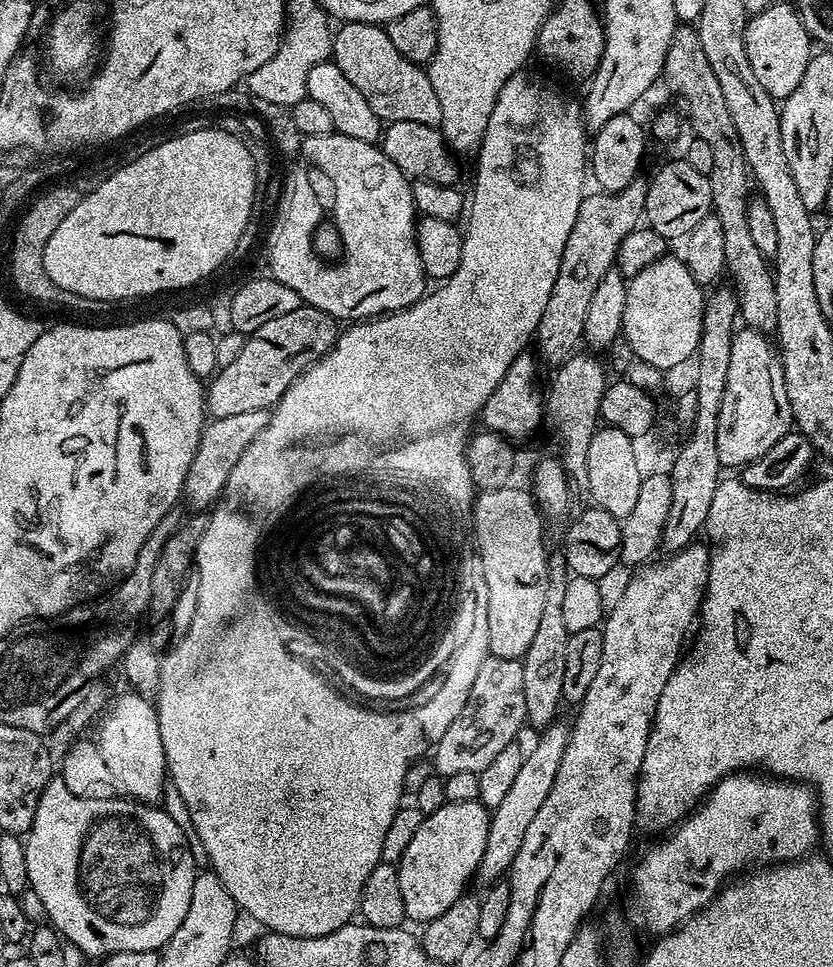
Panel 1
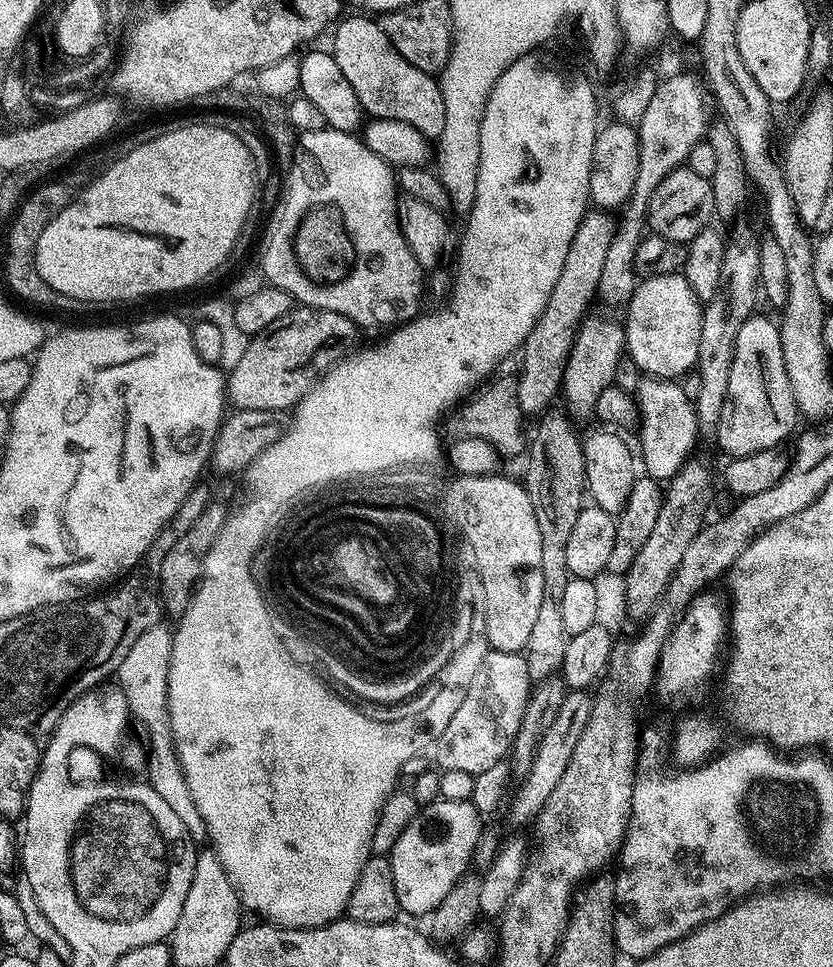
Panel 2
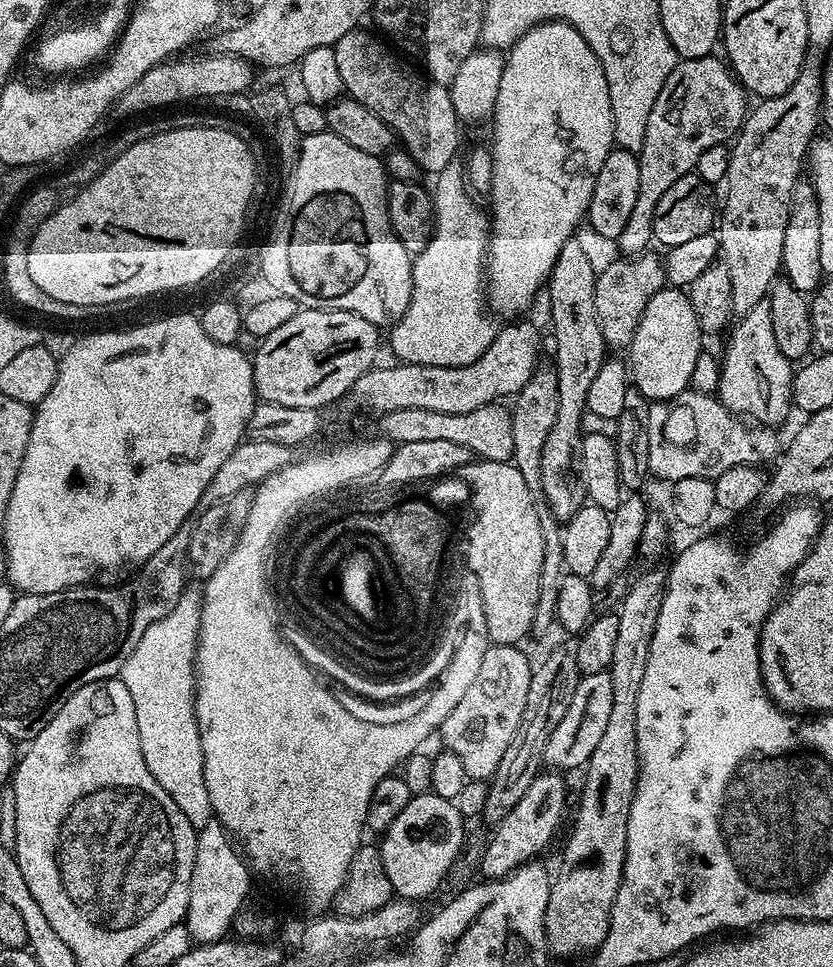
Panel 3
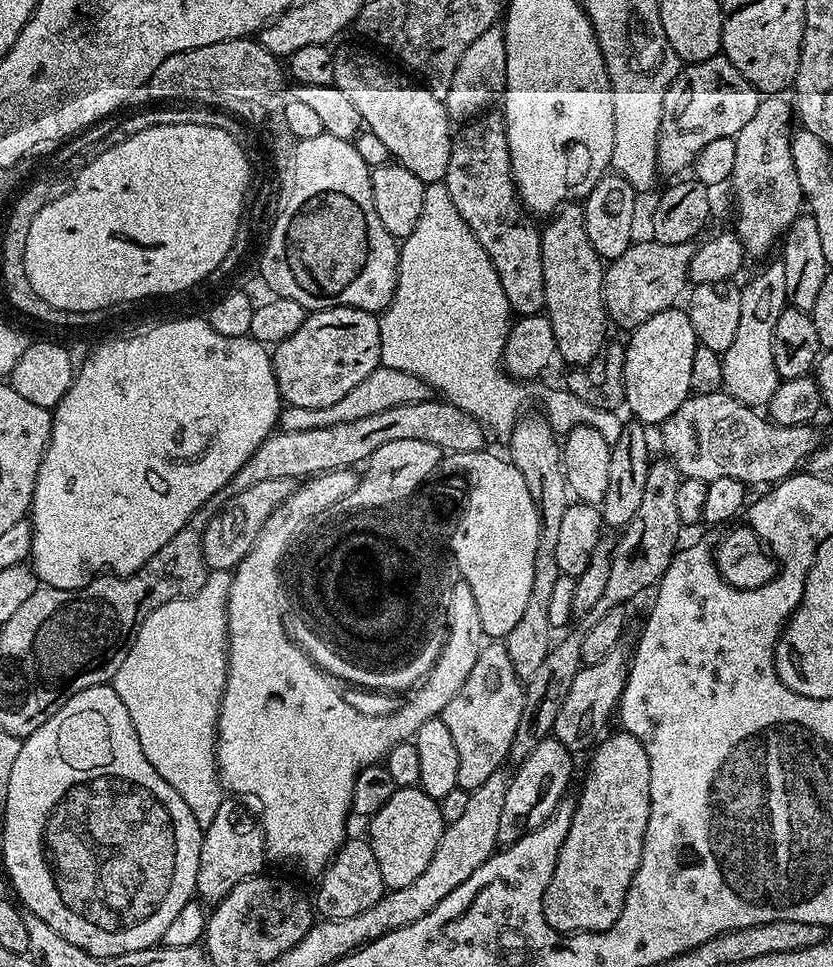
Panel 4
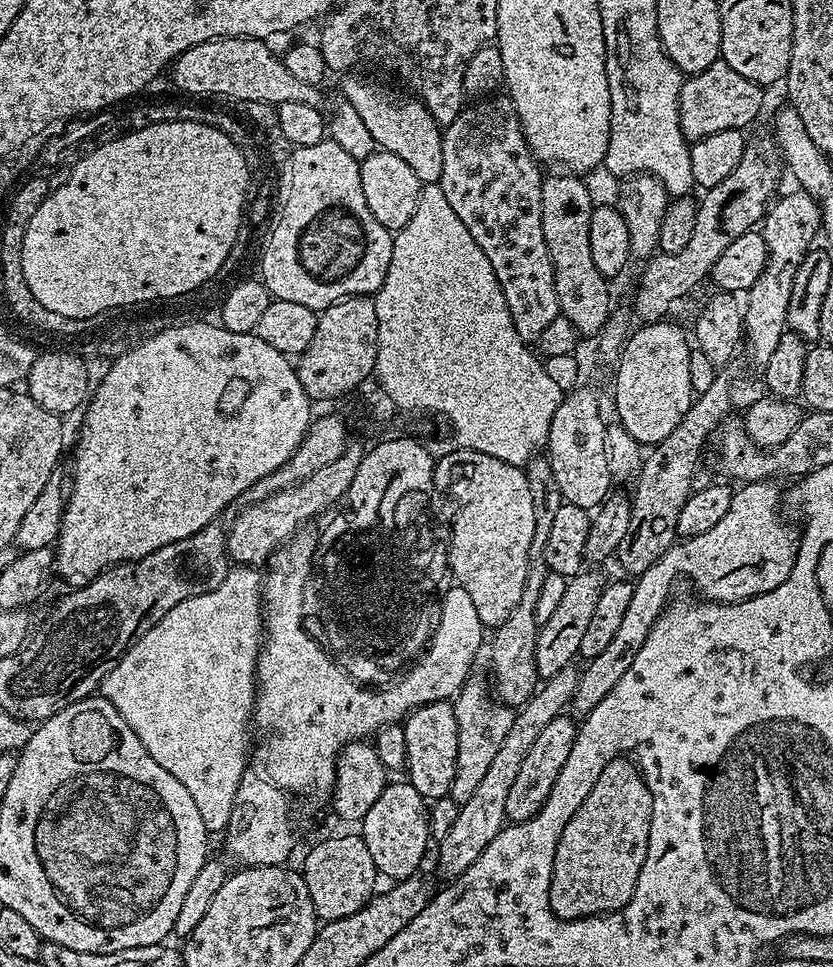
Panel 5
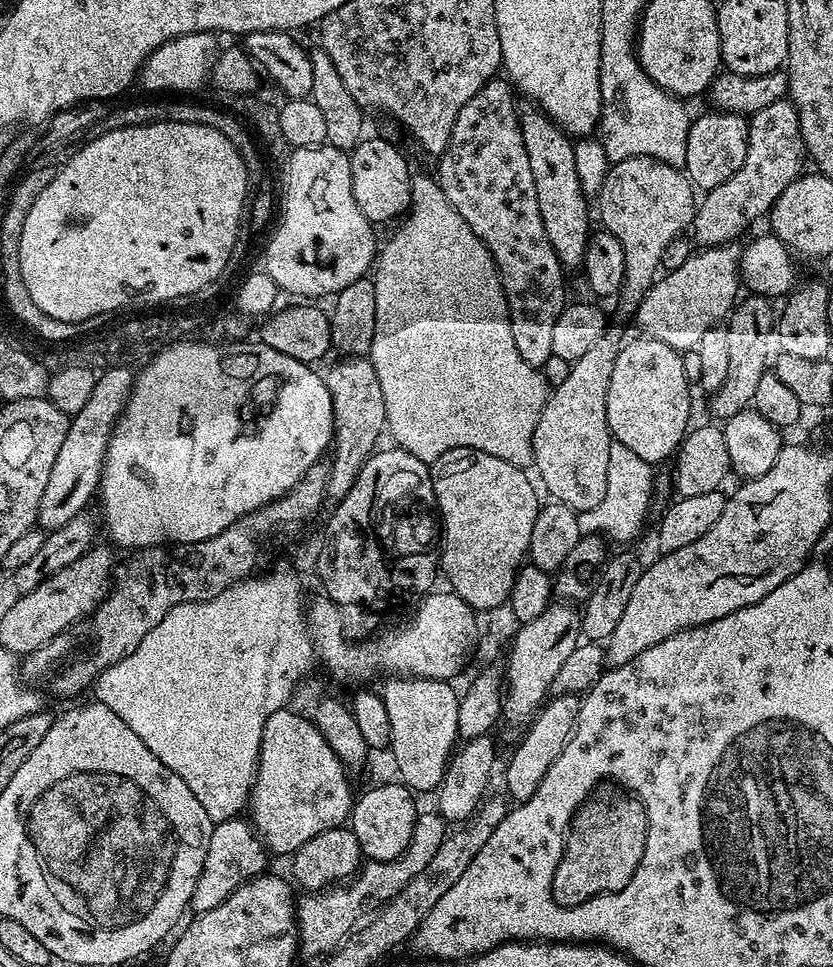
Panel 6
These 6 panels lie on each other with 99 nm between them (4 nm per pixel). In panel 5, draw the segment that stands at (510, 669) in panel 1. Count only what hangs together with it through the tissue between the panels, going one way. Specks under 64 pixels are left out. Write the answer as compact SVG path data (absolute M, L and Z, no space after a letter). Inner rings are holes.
M469 678L468 681L460 687L452 704L454 718L458 722L458 766L454 766L454 782L450 782L448 795L452 796L454 802L458 805L470 802L470 797L474 795L475 788L482 782L482 777L486 775L486 770L491 765L493 758L498 755L498 749L502 746L503 740L506 739L506 733L510 731L514 715L513 709L509 708L506 704L500 703L500 701L493 696L487 679L476 679L477 678Z

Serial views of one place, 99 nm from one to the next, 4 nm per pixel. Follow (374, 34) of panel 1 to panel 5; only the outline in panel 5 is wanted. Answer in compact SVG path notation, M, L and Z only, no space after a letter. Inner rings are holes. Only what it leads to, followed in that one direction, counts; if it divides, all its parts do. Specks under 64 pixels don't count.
M356 74L343 77L342 95L354 106L358 118L370 129L377 149L398 154L414 174L418 174L421 185L439 184L442 174L442 126L426 110L422 101L403 91L395 92L384 84L375 84L372 80L359 80Z

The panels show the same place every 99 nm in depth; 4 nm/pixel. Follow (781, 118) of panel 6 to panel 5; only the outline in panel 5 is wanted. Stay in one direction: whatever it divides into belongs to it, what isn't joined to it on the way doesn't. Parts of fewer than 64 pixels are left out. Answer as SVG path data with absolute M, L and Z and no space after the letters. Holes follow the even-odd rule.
M749 135L744 142L742 162L738 162L734 171L718 182L718 186L707 189L701 195L704 197L699 197L694 234L690 234L690 242L686 242L680 252L660 252L643 265L644 273L640 276L640 289L636 292L634 303L635 315L644 322L663 321L675 300L682 299L703 280L705 283L714 262L722 258L722 250L726 250L734 238L742 238L742 234L753 231L763 221L768 205L777 195L780 175L785 175L785 172L784 158L775 139L771 135Z

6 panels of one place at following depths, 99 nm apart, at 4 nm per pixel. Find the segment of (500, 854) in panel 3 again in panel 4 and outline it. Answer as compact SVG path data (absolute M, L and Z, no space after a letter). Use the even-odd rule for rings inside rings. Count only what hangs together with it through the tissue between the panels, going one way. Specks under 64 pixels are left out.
M549 738L538 742L526 759L519 763L520 768L508 781L506 803L502 805L502 818L498 821L497 845L507 846L518 842L526 834L538 830L554 814L560 801L565 799L568 783L572 780L573 753L562 742Z

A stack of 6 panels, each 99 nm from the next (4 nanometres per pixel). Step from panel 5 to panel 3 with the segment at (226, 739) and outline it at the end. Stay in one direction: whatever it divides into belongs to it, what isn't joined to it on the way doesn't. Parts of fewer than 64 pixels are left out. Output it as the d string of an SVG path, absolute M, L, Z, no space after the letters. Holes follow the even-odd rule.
M185 590L182 598L174 602L174 610L166 618L158 618L138 638L138 646L130 650L130 658L126 658L119 674L134 701L146 770L154 774L154 782L174 798L178 810L186 814L186 822L197 830L214 819L210 794L206 794L202 742L196 721L196 643L203 606L199 591Z

